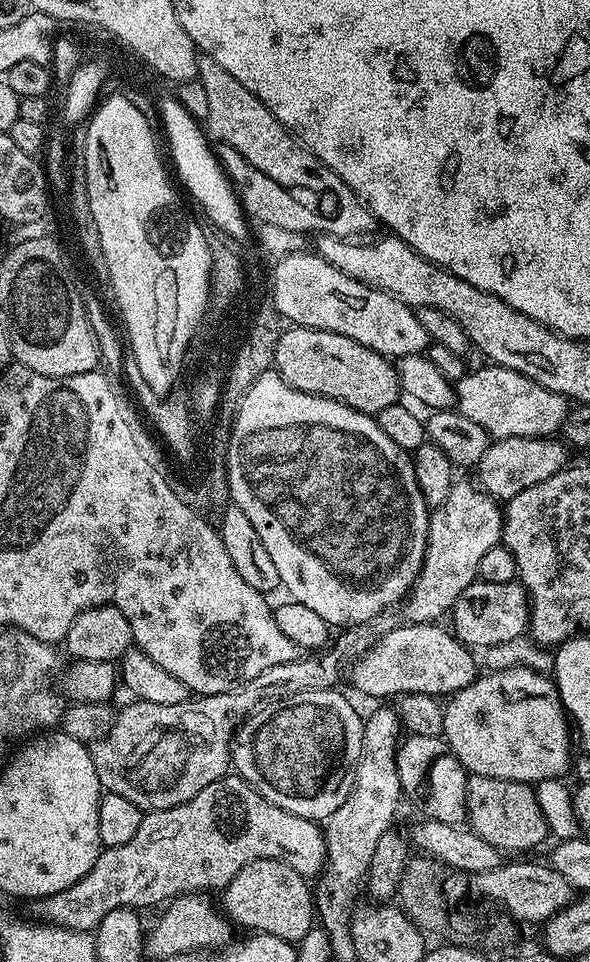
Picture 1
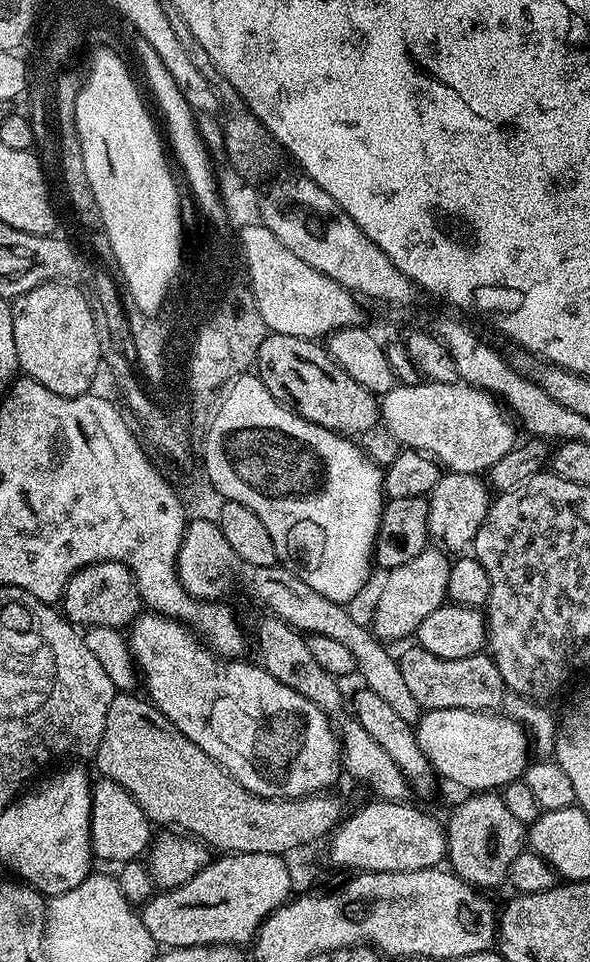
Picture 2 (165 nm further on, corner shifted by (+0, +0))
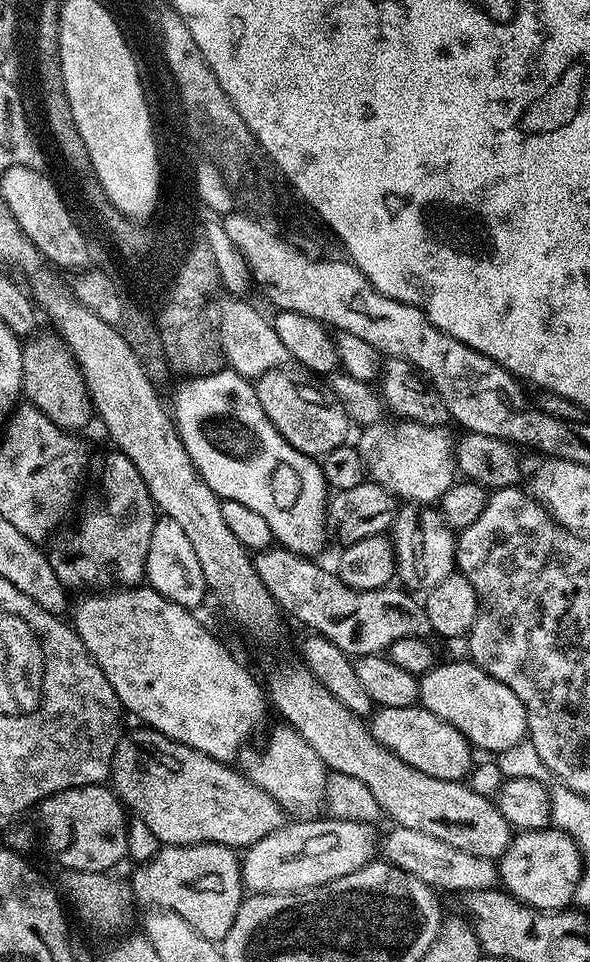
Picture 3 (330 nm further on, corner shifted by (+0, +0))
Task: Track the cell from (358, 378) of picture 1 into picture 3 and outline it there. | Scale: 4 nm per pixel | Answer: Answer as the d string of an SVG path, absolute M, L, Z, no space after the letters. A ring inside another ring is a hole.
M287 367L275 368L266 374L255 377L254 387L258 394L258 402L262 402L262 410L266 410L266 418L302 454L313 458L322 458L330 450L349 439L350 421L346 410L335 395L323 392L316 384L308 380L299 380L288 373Z

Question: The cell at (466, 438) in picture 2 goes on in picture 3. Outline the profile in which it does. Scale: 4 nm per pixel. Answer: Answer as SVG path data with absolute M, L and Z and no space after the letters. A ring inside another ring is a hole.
M403 418L397 424L369 424L358 441L358 447L371 483L380 484L386 491L404 502L417 506L435 505L458 479L458 456L454 451L454 436L447 427L426 426L416 420Z

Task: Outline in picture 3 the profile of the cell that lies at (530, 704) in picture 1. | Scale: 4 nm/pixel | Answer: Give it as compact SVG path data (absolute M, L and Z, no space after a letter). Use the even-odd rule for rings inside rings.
M413 706L410 708L377 707L370 717L372 736L386 750L398 754L402 762L430 774L430 778L463 781L472 770L474 749L464 735L442 718L430 714L430 710Z

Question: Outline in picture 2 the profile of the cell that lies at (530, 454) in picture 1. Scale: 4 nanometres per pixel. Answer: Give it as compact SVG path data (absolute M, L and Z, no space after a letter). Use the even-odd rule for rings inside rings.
M445 471L426 496L429 537L449 553L463 553L471 545L486 518L490 503L488 492L490 488L483 475Z

